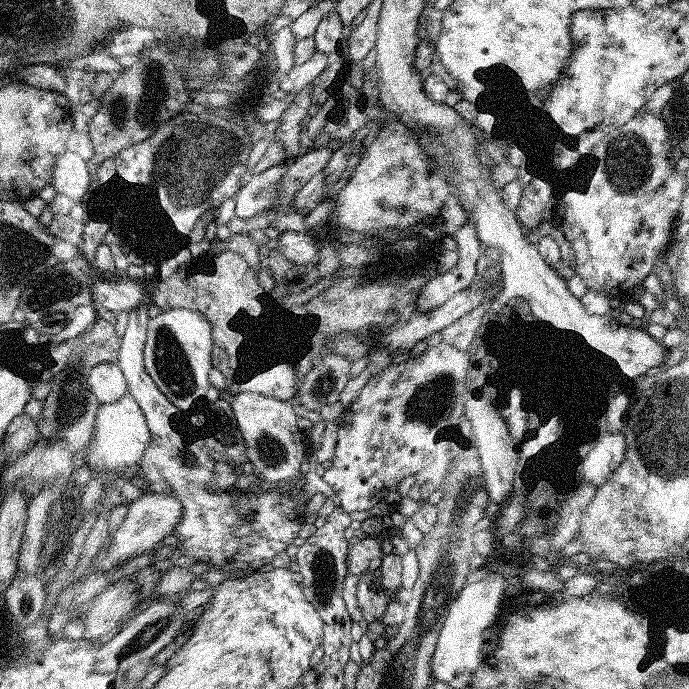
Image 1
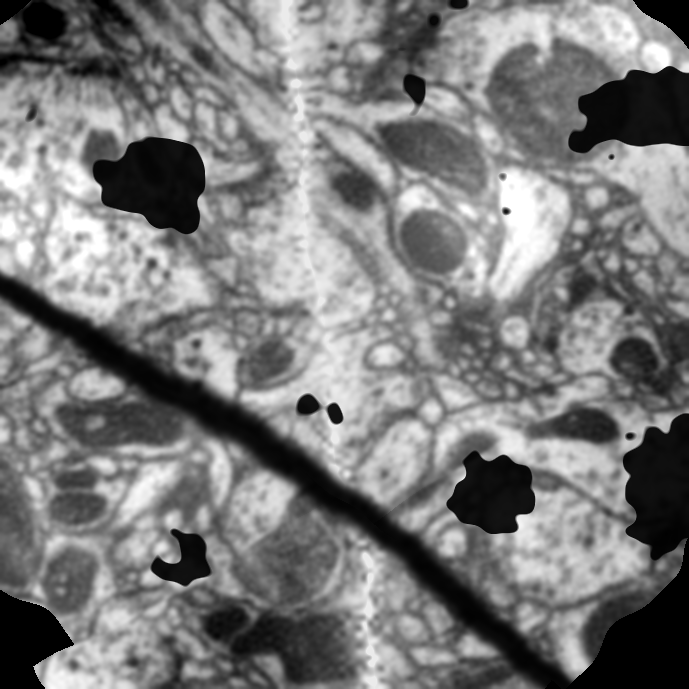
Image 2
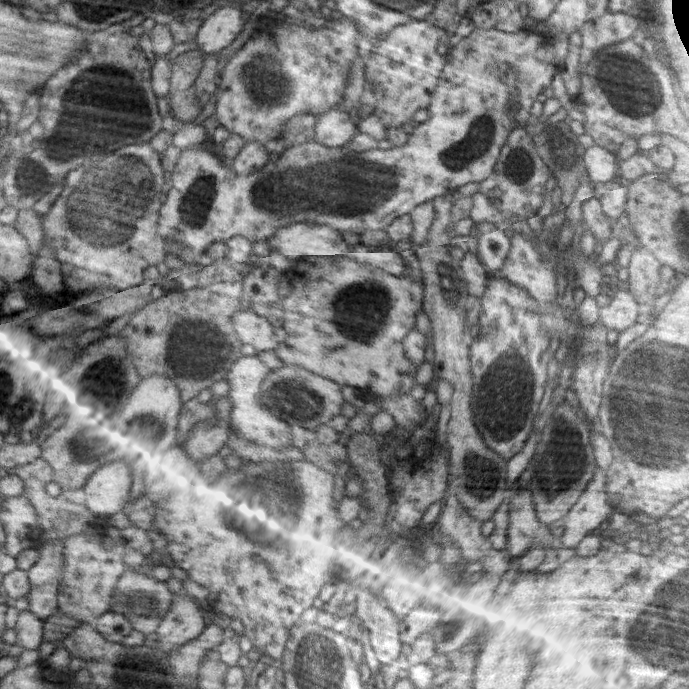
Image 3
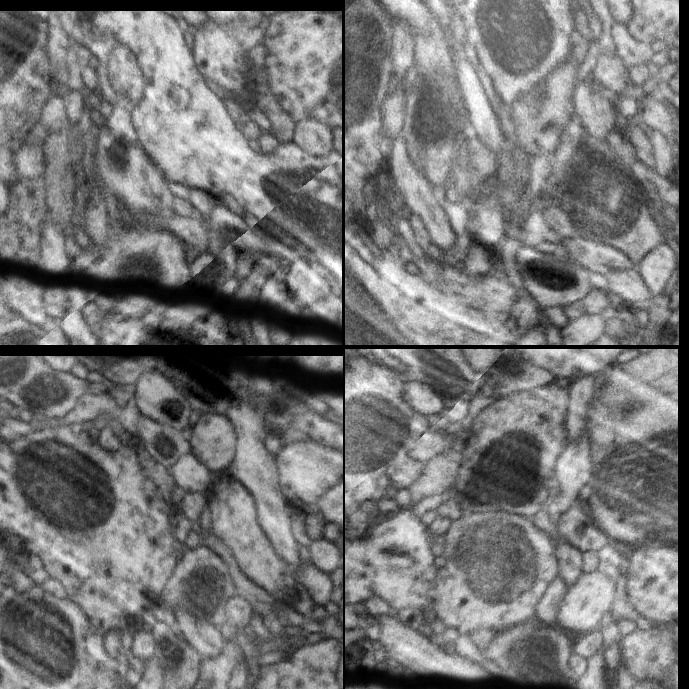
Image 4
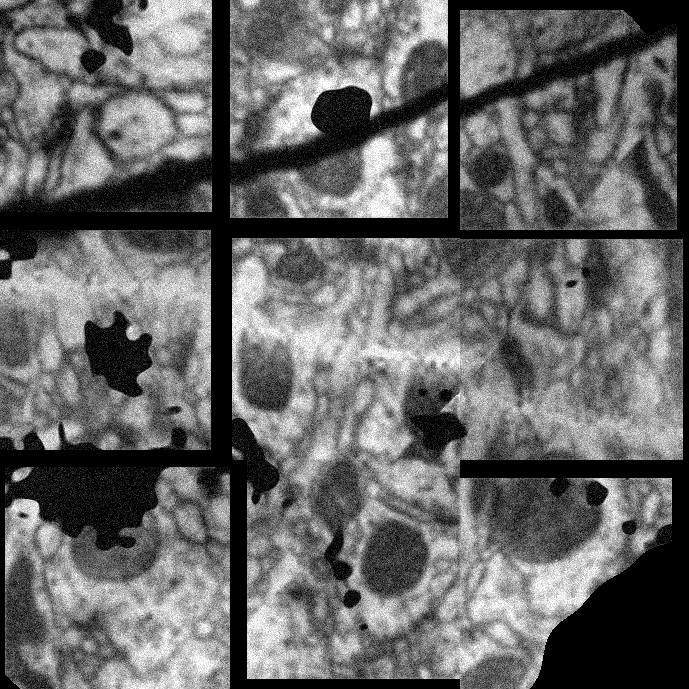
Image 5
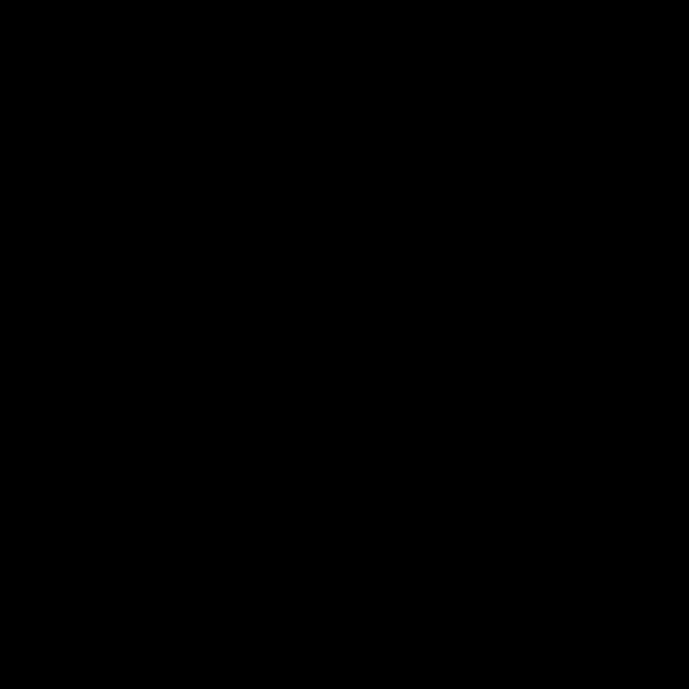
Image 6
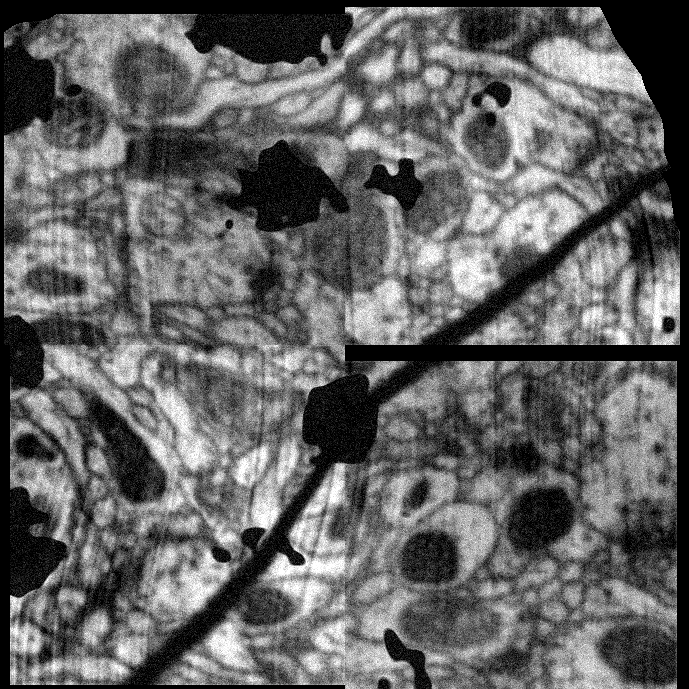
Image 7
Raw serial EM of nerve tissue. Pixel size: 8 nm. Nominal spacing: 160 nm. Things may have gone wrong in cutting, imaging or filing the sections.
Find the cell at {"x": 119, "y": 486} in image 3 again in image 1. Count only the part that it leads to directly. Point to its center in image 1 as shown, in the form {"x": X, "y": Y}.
{"x": 108, "y": 382}

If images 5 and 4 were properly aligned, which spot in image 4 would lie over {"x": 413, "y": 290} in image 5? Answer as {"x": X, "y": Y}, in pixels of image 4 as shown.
{"x": 608, "y": 104}

